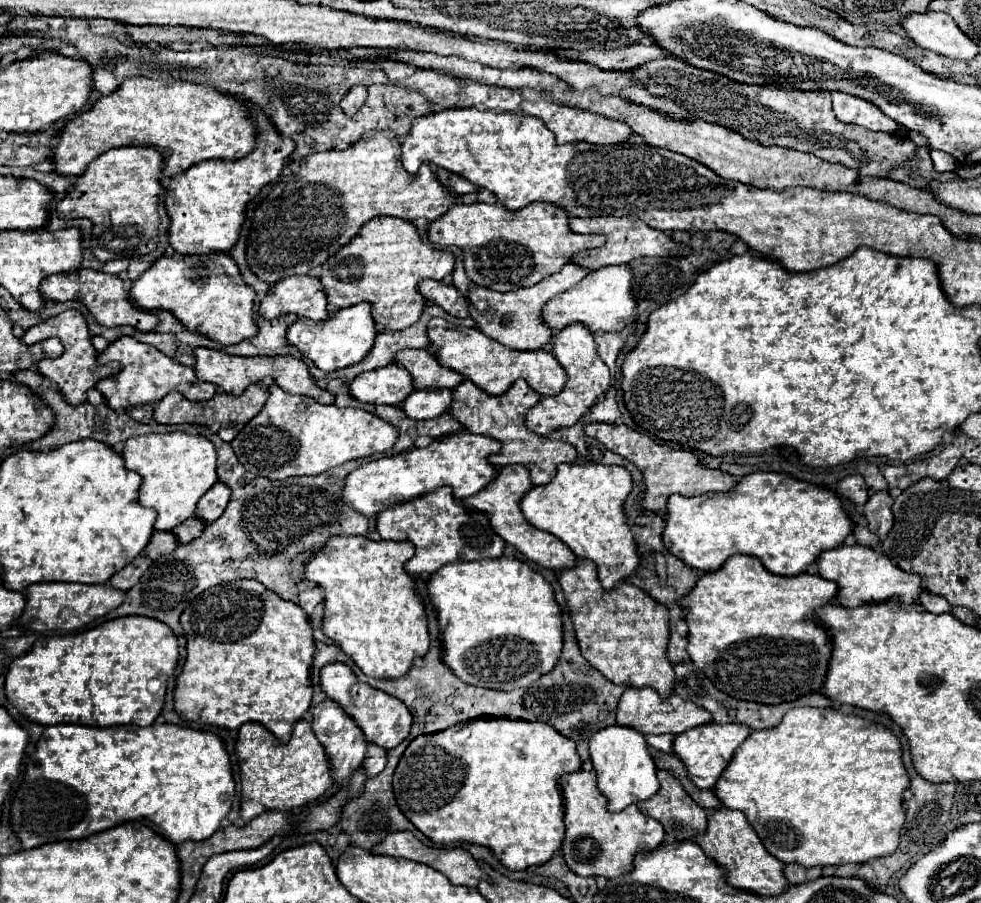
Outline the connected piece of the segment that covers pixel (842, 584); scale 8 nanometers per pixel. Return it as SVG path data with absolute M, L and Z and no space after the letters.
M840 545L838 549L828 549L826 553L822 553L822 557L818 557L816 567L820 577L838 585L836 601L848 609L868 603L882 603L888 599L914 603L922 593L922 579L918 579L918 575L910 575L898 569L896 565L892 565L892 561L888 561L884 553L876 553L864 545Z

